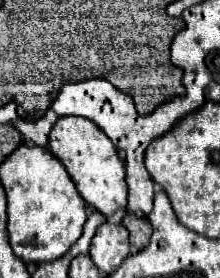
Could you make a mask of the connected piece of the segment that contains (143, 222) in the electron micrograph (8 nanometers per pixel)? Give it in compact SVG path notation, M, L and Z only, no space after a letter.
M133 212L123 216L123 226L129 230L129 240L135 250L143 250L151 238L151 224L147 218L137 218Z

